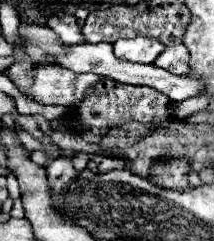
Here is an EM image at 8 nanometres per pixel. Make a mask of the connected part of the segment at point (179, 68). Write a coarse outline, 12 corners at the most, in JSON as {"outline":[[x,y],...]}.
{"outline":[[165,48],[155,66],[171,74],[187,74],[187,48]]}

